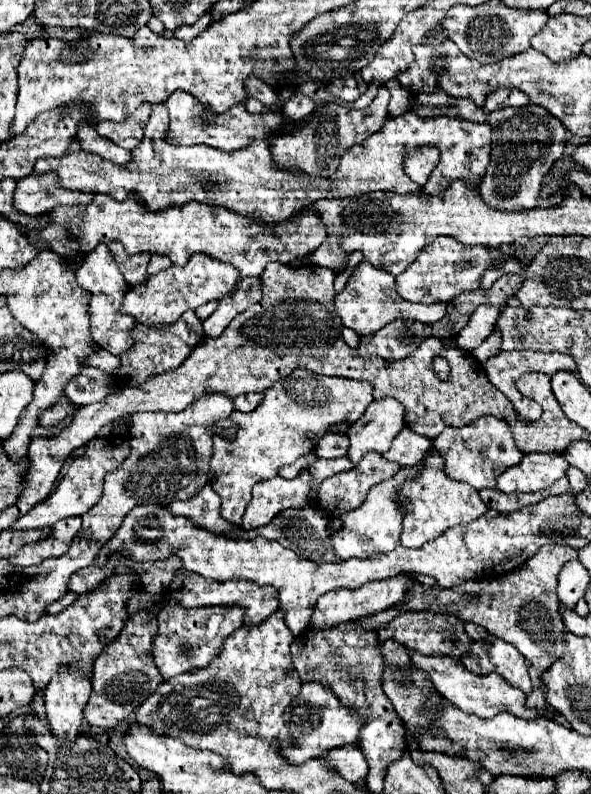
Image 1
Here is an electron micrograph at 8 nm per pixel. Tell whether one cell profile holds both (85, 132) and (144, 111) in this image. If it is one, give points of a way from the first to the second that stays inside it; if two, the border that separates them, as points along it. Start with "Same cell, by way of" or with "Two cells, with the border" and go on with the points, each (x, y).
Two cells, with the border (95, 125), (97, 133), (101, 137), (106, 137), (113, 141), (115, 145), (130, 150)

